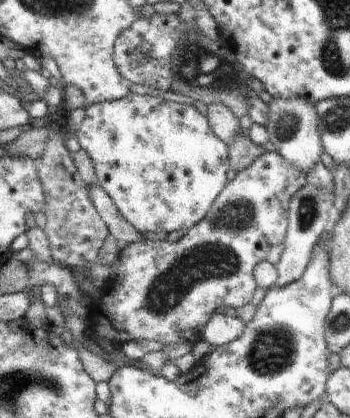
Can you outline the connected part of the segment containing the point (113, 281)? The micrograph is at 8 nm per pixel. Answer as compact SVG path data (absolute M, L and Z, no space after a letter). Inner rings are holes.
M265 152L260 155L248 168L241 170L237 173L235 178L229 182L213 205L211 210L207 212L206 218L203 218L201 222L195 224L187 233L184 234L179 240L175 242L169 242L169 240L163 240L161 242L153 242L151 240L139 240L139 242L133 242L133 244L122 245L121 250L118 252L116 260L111 264L109 268L109 277L104 287L99 291L98 296L94 302L88 306L88 320L90 321L90 331L95 333L95 338L103 338L111 344L125 344L127 342L143 342L156 341L160 344L177 344L177 342L187 342L195 344L200 342L203 337L203 330L209 322L209 318L213 314L217 314L217 310L222 306L225 308L243 307L252 302L254 292L258 285L256 284L254 277L254 269L259 263L265 261L272 265L279 262L281 258L281 252L283 252L283 242L285 242L285 234L287 233L288 226L288 209L293 194L297 193L304 185L307 185L305 174L301 170L295 170L289 162L285 161L285 158L281 157L281 154L276 152Z

